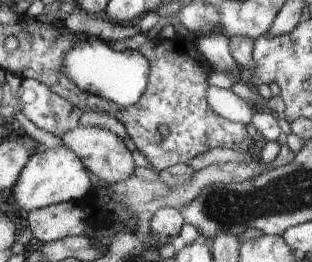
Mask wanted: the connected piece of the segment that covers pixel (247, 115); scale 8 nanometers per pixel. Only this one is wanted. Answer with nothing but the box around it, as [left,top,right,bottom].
[207,86,257,126]

